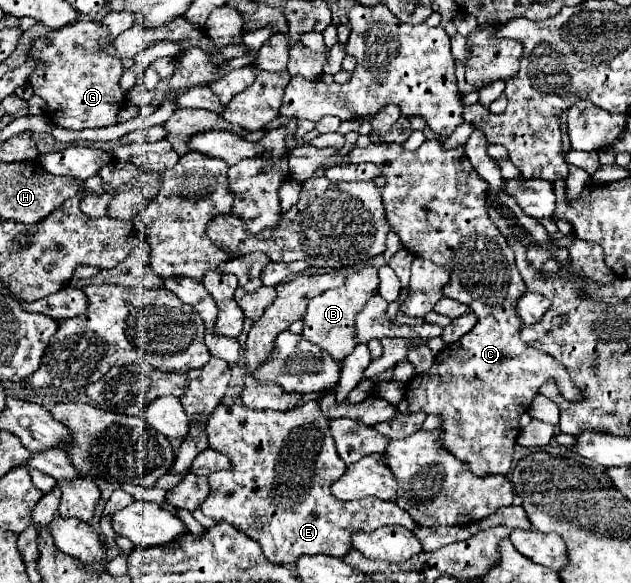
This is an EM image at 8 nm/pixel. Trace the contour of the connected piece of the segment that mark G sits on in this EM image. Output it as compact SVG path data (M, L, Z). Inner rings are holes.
M75 21L71 25L65 25L59 31L51 31L45 37L35 41L35 47L29 53L31 57L41 57L39 61L43 61L43 65L39 65L39 69L35 69L35 73L31 73L29 83L33 85L35 93L41 95L47 101L47 109L49 109L49 119L59 125L59 127L106 127L117 121L117 113L123 107L125 101L125 91L119 87L119 79L123 75L123 63L121 59L115 55L113 45L105 45L101 47L101 39L107 37L107 27L101 25L101 21Z

